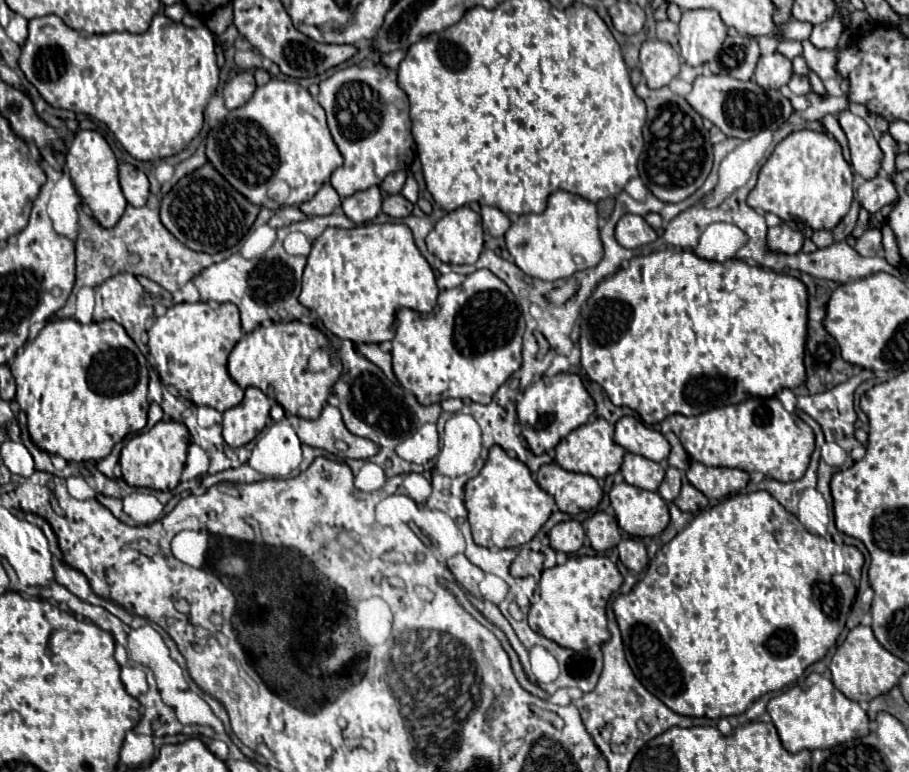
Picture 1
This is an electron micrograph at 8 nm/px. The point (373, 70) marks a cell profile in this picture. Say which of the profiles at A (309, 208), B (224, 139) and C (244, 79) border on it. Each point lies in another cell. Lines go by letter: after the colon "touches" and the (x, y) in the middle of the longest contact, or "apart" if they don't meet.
A: touches (334, 189)
B: touches (332, 137)
C: apart

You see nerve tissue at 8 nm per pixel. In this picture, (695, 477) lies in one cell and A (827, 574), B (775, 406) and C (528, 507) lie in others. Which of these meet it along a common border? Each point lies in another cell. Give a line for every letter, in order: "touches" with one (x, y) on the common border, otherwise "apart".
A: touches (730, 495)
B: touches (721, 466)
C: apart

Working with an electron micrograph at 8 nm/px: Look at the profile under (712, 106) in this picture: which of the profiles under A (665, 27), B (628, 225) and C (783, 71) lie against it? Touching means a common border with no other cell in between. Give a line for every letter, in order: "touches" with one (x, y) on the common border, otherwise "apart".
A: apart
B: apart
C: touches (763, 87)

